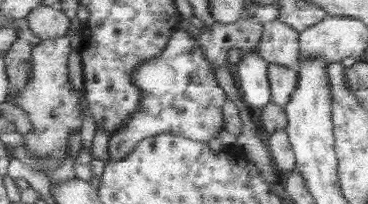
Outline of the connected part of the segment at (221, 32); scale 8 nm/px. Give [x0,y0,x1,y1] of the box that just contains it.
[199,17,265,68]

